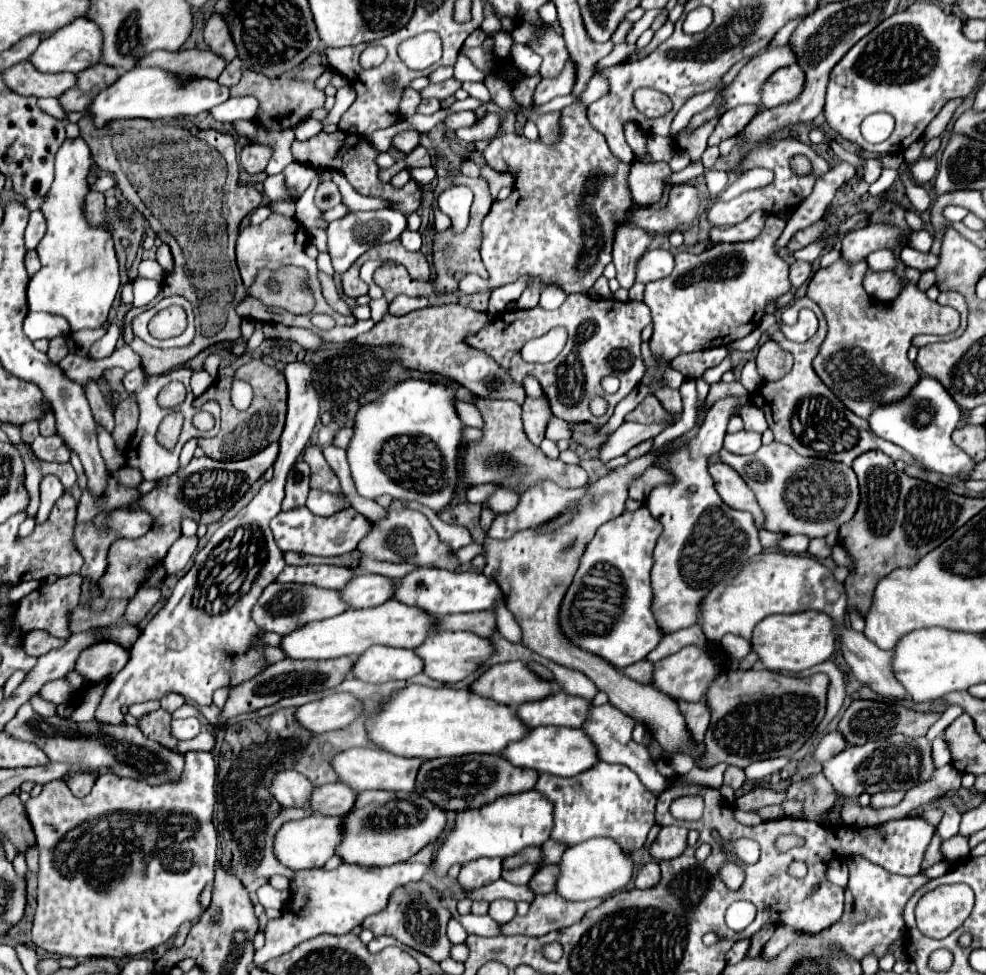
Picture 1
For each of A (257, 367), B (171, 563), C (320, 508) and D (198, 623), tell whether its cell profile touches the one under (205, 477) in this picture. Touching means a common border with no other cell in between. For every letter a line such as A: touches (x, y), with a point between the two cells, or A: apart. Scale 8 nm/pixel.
A: touches (240, 459)
B: touches (171, 546)
C: apart
D: touches (276, 457)

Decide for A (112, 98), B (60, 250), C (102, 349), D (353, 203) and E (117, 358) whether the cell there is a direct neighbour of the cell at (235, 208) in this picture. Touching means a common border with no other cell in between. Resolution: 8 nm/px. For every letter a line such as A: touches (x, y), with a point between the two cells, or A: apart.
A: touches (131, 118)
B: touches (89, 149)
C: touches (121, 332)
D: apart
E: touches (134, 351)

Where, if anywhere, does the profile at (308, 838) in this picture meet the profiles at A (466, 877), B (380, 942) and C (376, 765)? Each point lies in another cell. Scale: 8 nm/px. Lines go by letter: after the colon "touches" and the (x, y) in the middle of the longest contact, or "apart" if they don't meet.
A: apart
B: apart
C: apart

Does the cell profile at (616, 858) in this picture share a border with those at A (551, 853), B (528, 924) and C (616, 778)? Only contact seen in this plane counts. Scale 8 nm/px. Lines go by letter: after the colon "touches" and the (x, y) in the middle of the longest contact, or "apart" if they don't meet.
A: touches (561, 855)
B: touches (576, 900)
C: touches (605, 837)

